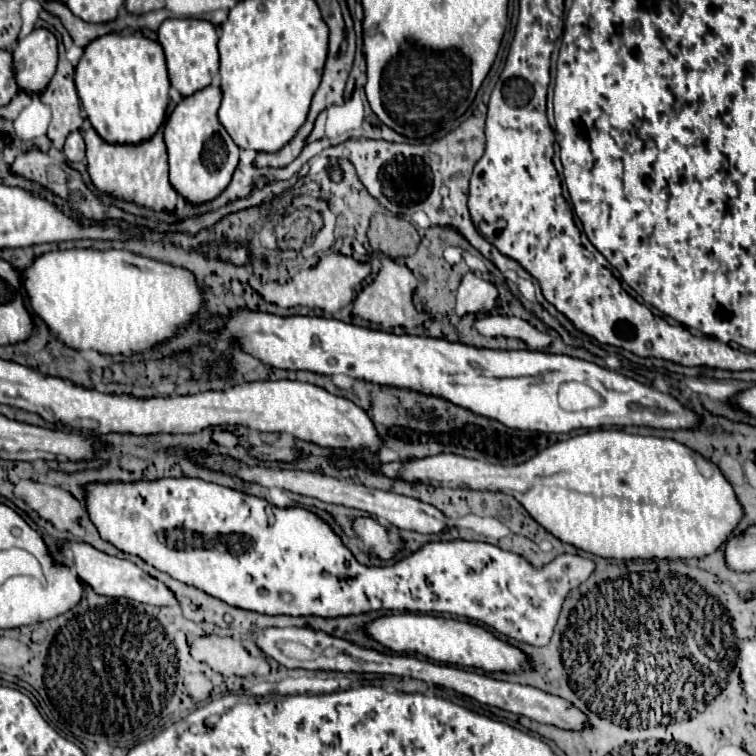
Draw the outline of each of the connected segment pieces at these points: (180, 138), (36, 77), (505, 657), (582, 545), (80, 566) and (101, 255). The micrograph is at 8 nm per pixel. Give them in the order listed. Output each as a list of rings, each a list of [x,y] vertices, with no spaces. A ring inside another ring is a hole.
[[[206,86],[194,96],[182,98],[182,102],[172,110],[164,126],[164,142],[168,150],[170,184],[172,188],[190,204],[200,206],[218,198],[232,180],[238,166],[240,148],[226,136],[222,124],[218,124],[222,92],[218,86]]]
[[[44,28],[32,30],[26,38],[18,40],[12,50],[12,70],[22,92],[40,94],[46,90],[56,72],[56,46],[58,42],[54,34]]]
[[[392,614],[382,616],[366,626],[366,632],[370,638],[378,640],[382,646],[394,650],[394,652],[416,652],[422,656],[428,656],[436,662],[446,664],[458,664],[458,666],[474,666],[482,668],[486,672],[518,672],[522,668],[522,660],[528,660],[518,648],[498,640],[490,632],[486,632],[480,626],[460,622],[454,618],[436,618],[430,614]]]
[[[622,430],[586,432],[564,442],[556,442],[538,452],[526,464],[518,466],[496,466],[454,454],[436,454],[406,462],[374,462],[368,466],[368,470],[386,478],[402,478],[406,482],[432,486],[500,490],[514,496],[538,524],[542,524],[562,542],[568,542],[590,554],[616,560],[702,558],[718,550],[742,518],[742,506],[716,464],[704,460],[698,452],[676,440],[628,434]],[[706,464],[710,466],[710,472],[704,474],[702,466]]]
[[[66,542],[64,548],[70,548],[74,552],[74,562],[76,562],[78,576],[80,576],[82,582],[92,586],[94,592],[98,592],[102,596],[114,596],[114,598],[124,596],[124,598],[138,600],[138,602],[144,602],[144,604],[154,604],[154,606],[178,606],[178,600],[176,600],[174,592],[170,588],[166,588],[160,580],[146,574],[134,562],[130,562],[126,558],[108,556],[108,554],[96,550],[90,544],[84,544],[84,542]]]
[[[88,248],[88,250],[56,250],[56,252],[42,254],[24,272],[24,288],[28,292],[30,306],[32,306],[34,314],[40,316],[50,326],[50,330],[56,338],[60,338],[66,346],[70,346],[74,350],[96,350],[96,352],[102,352],[102,354],[126,354],[126,356],[130,356],[130,354],[136,354],[136,352],[146,352],[152,346],[172,338],[176,334],[176,330],[186,326],[190,316],[194,316],[202,308],[202,288],[196,284],[196,278],[192,276],[192,272],[188,272],[184,268],[170,266],[166,262],[136,256],[136,254],[126,252],[126,250],[92,250],[92,248]]]

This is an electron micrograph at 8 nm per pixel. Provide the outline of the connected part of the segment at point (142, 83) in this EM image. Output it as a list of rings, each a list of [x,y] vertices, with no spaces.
[[[106,34],[96,40],[92,40],[84,48],[84,56],[80,58],[80,64],[76,66],[76,92],[82,104],[82,110],[86,112],[92,128],[98,132],[102,140],[108,144],[140,144],[148,138],[152,138],[158,128],[164,124],[166,108],[168,108],[168,72],[166,72],[166,60],[162,56],[162,46],[158,42],[152,42],[148,38],[136,38],[136,36],[122,36],[122,34]]]

